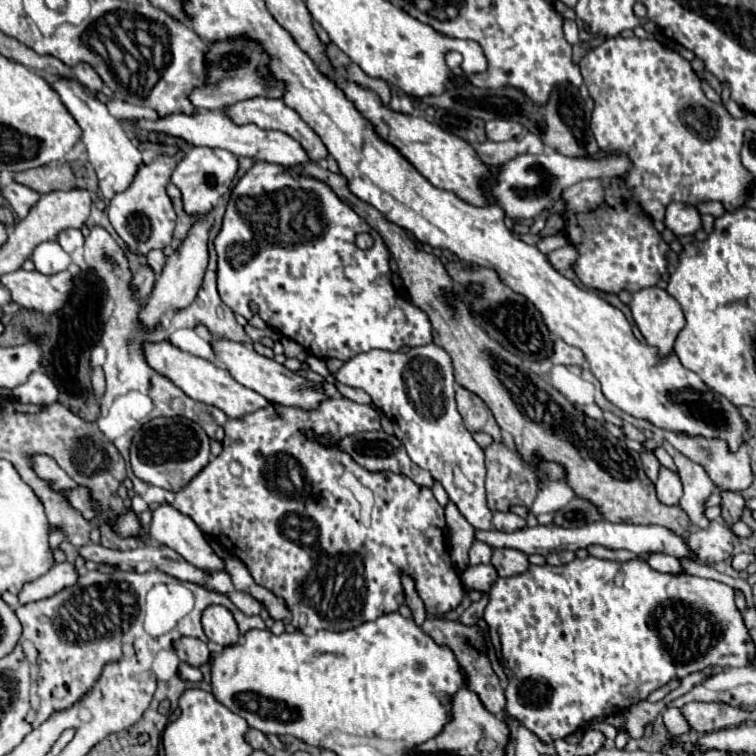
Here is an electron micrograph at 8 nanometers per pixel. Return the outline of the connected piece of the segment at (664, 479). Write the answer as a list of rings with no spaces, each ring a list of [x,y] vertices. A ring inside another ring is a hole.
[[[662,467],[660,477],[656,481],[656,495],[658,495],[658,501],[664,505],[678,505],[678,501],[682,497],[680,477],[674,471]]]

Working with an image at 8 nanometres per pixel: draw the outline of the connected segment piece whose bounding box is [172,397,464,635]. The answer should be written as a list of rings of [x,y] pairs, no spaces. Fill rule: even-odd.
[[[346,397],[322,401],[316,411],[272,405],[258,409],[244,419],[230,419],[224,425],[226,437],[222,453],[212,459],[172,501],[174,509],[186,513],[206,535],[222,543],[234,557],[244,561],[254,581],[276,597],[286,601],[292,611],[292,625],[306,635],[322,629],[346,631],[366,621],[374,621],[384,613],[398,611],[402,605],[400,573],[408,573],[416,581],[416,589],[426,605],[428,615],[448,613],[458,607],[464,597],[456,567],[450,561],[446,545],[444,509],[428,487],[420,487],[406,475],[390,471],[368,473],[356,465],[350,455],[308,441],[300,429],[330,433],[334,439],[358,431],[380,429],[380,417],[370,405],[358,405]],[[238,461],[242,475],[232,477],[228,463]]]

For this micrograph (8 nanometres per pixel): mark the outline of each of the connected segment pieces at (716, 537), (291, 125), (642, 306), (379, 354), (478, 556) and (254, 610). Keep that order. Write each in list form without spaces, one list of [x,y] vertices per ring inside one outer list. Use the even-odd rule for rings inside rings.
[[[710,521],[706,529],[700,529],[698,533],[690,535],[686,543],[696,555],[696,561],[718,563],[732,557],[732,539],[734,533],[726,525],[718,521]]]
[[[254,97],[248,101],[240,101],[226,111],[234,123],[256,123],[262,129],[282,131],[306,145],[310,149],[310,161],[320,163],[328,157],[328,149],[322,145],[322,139],[290,109],[282,99],[266,99]]]
[[[648,287],[634,293],[630,311],[646,343],[654,345],[660,357],[672,355],[672,345],[684,327],[684,315],[678,301],[664,289]]]
[[[430,343],[424,347],[412,347],[406,353],[372,349],[352,357],[338,373],[334,373],[334,377],[348,387],[364,389],[372,397],[372,403],[380,405],[384,415],[392,421],[394,433],[406,447],[408,457],[442,483],[450,501],[474,529],[492,527],[492,511],[486,505],[484,489],[484,451],[472,439],[472,433],[464,427],[456,409],[454,369],[450,355],[442,347]],[[454,467],[460,467],[466,479],[474,484],[474,493],[464,493],[454,485]]]
[[[474,541],[474,545],[470,547],[470,565],[478,565],[478,563],[488,565],[490,557],[492,557],[492,549],[488,545],[484,545],[484,543]]]
[[[230,591],[230,593],[226,593],[228,597],[230,597],[230,601],[238,607],[238,609],[242,609],[242,613],[246,613],[246,615],[258,615],[260,613],[260,609],[262,609],[262,605],[252,597],[252,595],[248,595],[248,593],[244,593],[244,591]]]

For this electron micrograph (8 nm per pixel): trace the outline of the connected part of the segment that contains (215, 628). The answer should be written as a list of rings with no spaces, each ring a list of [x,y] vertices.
[[[212,605],[202,613],[202,627],[206,637],[222,647],[236,645],[240,639],[234,615],[222,605]]]

